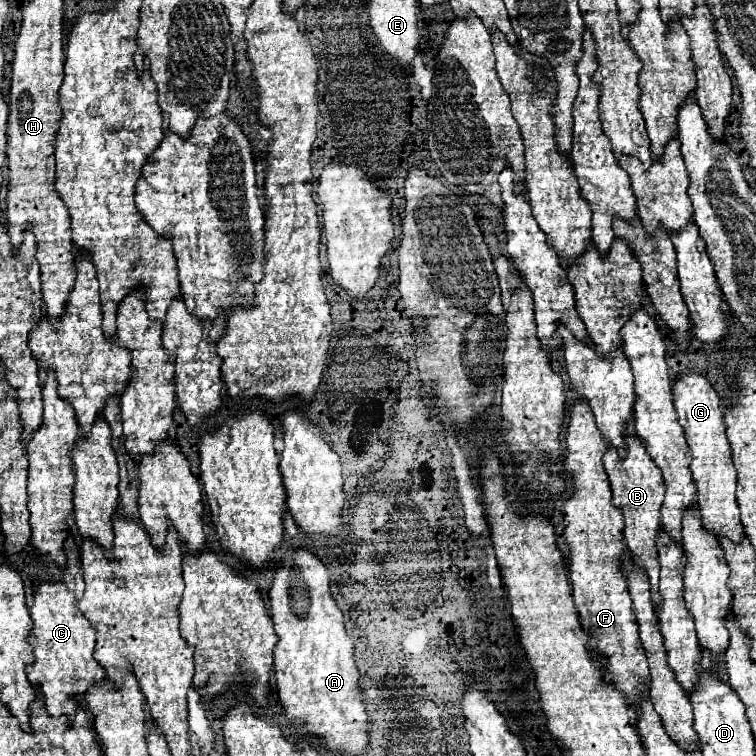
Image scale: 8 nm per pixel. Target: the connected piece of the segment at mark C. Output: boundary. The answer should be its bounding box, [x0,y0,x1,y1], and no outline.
[27,535,105,721]

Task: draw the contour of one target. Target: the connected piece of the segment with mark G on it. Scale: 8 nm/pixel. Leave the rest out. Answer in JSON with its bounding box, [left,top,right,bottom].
[673,373,743,543]

